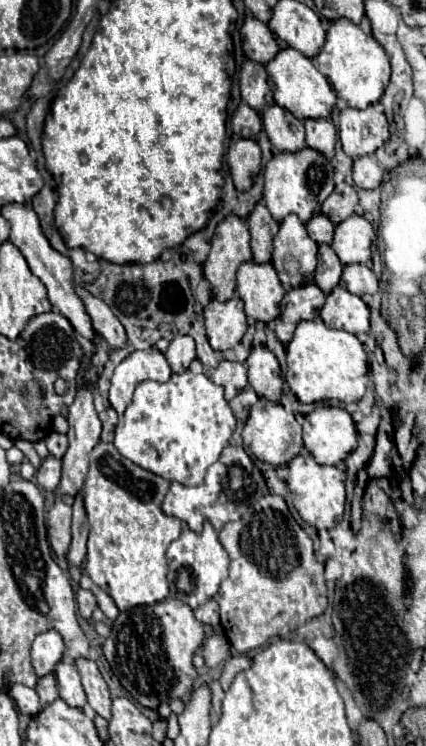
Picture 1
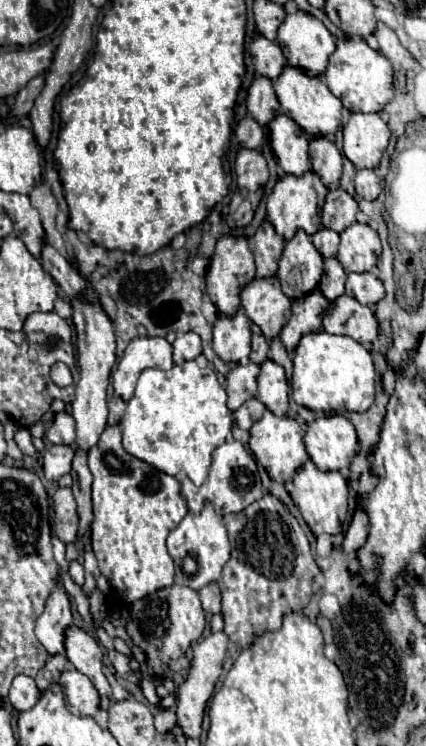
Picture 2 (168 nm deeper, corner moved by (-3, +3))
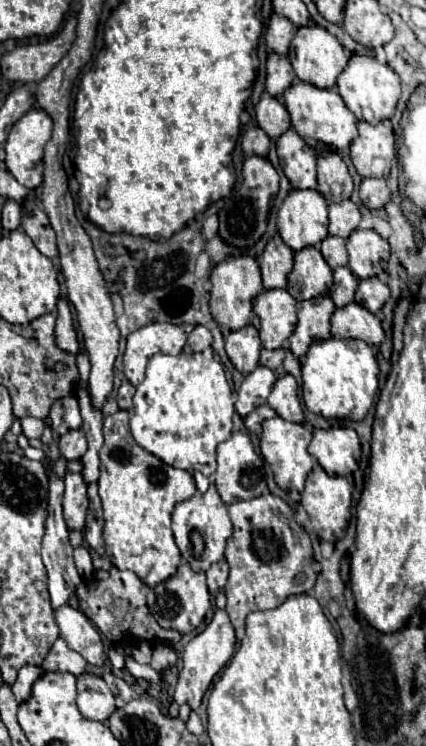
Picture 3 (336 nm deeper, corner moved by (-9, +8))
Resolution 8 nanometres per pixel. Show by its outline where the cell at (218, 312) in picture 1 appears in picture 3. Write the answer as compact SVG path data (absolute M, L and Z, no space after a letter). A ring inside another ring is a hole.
M246 325L240 331L234 331L226 337L226 353L232 361L232 365L248 375L258 367L258 357L260 357L260 337L258 331L252 325Z

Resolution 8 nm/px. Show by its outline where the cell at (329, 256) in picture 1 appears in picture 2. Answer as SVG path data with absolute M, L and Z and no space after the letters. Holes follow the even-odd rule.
M326 258L324 260L324 274L318 284L322 294L328 300L338 298L340 294L344 294L344 282L346 282L346 272L344 272L342 264L336 258Z

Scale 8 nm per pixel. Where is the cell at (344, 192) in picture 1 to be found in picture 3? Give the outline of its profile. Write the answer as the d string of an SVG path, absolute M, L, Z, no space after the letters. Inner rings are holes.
M346 199L342 203L332 203L330 207L330 235L348 239L354 229L358 229L360 223L360 211L358 207Z

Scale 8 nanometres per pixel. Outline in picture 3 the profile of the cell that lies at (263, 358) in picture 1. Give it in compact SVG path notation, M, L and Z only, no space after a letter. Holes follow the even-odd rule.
M286 375L274 383L268 405L278 413L278 417L292 423L304 423L304 411L298 399L298 383L292 375Z

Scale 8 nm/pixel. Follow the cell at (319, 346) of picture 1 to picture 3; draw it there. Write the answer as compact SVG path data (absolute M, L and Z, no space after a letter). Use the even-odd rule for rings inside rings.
M326 339L316 341L302 363L302 395L308 411L324 419L362 421L374 403L378 391L378 363L374 349L358 339Z

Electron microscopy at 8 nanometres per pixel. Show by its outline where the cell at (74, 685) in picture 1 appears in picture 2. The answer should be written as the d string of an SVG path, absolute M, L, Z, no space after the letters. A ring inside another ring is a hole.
M64 670L60 676L60 686L64 688L64 696L68 708L76 716L92 716L98 710L100 696L92 682L78 670Z

